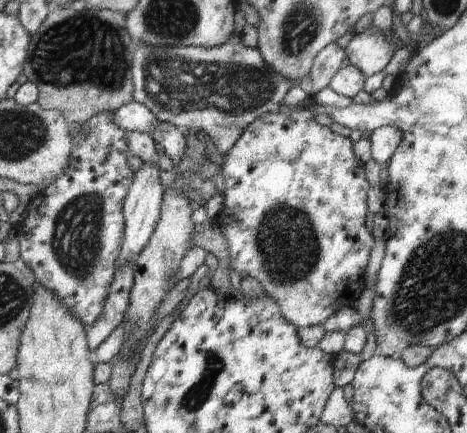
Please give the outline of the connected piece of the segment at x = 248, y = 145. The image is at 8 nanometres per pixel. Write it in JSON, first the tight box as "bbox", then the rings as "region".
{"bbox":[214,106,374,329],"region":[[[286,106],[277,107],[253,121],[236,141],[234,147],[226,153],[225,162],[222,165],[222,183],[224,185],[223,204],[220,215],[216,217],[214,223],[223,229],[229,247],[229,269],[236,270],[241,277],[250,276],[256,279],[263,287],[266,295],[270,296],[280,308],[283,316],[293,323],[298,329],[320,326],[326,319],[346,307],[355,303],[358,297],[344,297],[344,295],[358,295],[365,289],[364,275],[370,257],[370,251],[374,247],[374,237],[366,226],[367,210],[366,199],[368,189],[371,185],[366,180],[365,163],[354,154],[352,146],[354,142],[348,136],[341,136],[332,132],[328,126],[321,125],[314,120],[310,110],[306,108],[296,108],[294,110]]]}

